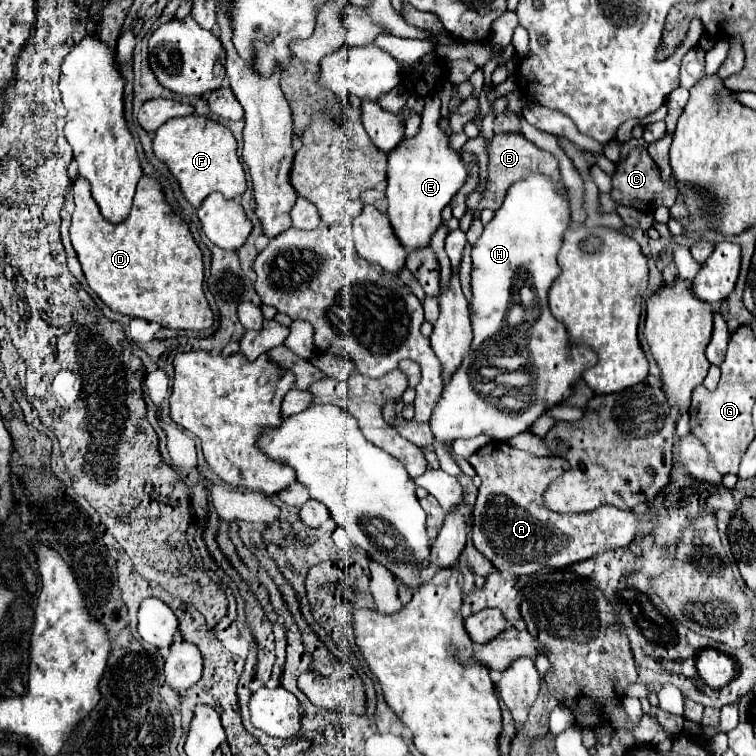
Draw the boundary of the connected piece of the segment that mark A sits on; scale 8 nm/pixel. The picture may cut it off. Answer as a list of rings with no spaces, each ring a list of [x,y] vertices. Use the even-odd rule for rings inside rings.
[[[490,442],[474,452],[468,462],[482,478],[472,512],[472,540],[500,572],[522,576],[534,574],[546,566],[564,568],[600,552],[628,546],[636,534],[650,534],[654,526],[648,514],[636,518],[634,512],[624,512],[616,506],[600,506],[588,514],[576,516],[548,510],[542,496],[549,484],[569,469],[564,458],[538,457],[506,442]],[[552,532],[560,536],[560,542],[552,542]]]

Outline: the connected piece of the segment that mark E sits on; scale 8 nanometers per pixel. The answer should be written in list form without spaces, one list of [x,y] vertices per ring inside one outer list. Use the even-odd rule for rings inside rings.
[[[426,96],[424,102],[418,134],[402,138],[400,144],[388,152],[388,216],[408,252],[428,246],[432,234],[442,224],[442,208],[450,204],[468,176],[462,156],[450,148],[450,136],[440,128],[440,98]]]

